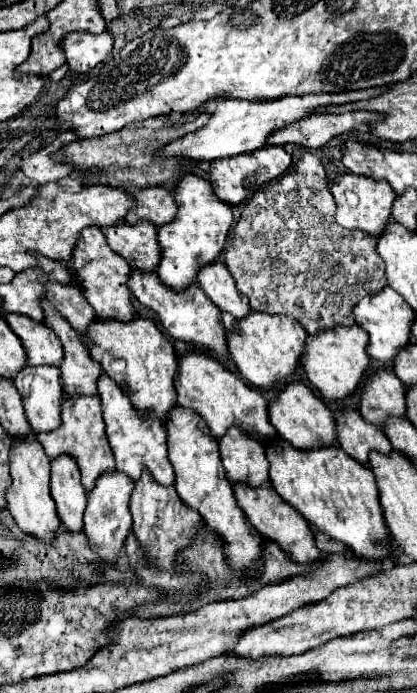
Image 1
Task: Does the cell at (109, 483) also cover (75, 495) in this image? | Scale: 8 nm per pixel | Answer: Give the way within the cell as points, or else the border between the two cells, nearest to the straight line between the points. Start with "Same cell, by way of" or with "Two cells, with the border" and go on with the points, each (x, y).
Two cells, with the border (83, 532), (83, 518), (85, 508), (87, 507), (87, 493)

